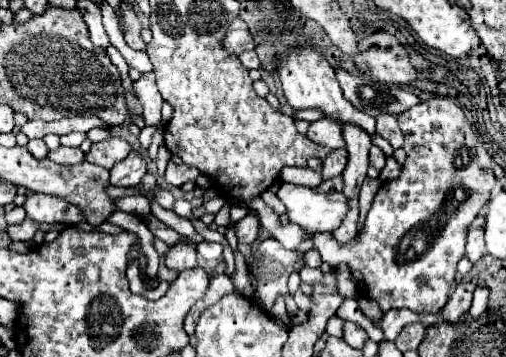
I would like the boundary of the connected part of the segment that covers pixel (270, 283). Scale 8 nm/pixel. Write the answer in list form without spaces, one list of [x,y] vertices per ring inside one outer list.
[[[265,239],[259,243],[255,253],[249,257],[249,267],[257,279],[255,301],[267,311],[271,309],[277,295],[287,295],[287,277],[295,271],[297,259],[303,259],[307,267],[321,267],[317,249],[299,253],[285,249],[277,239]]]

